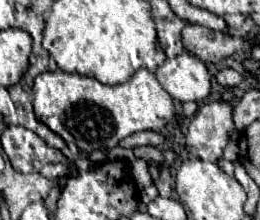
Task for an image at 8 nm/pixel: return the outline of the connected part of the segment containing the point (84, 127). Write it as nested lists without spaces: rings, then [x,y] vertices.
[[[140,69],[134,77],[120,85],[104,85],[92,77],[54,71],[54,73],[40,73],[34,79],[34,113],[40,121],[44,121],[52,131],[56,131],[66,143],[76,143],[82,151],[94,149],[114,149],[120,139],[134,135],[138,131],[160,131],[166,127],[168,121],[174,119],[174,101],[166,95],[166,89],[158,83],[156,75],[148,69]]]

